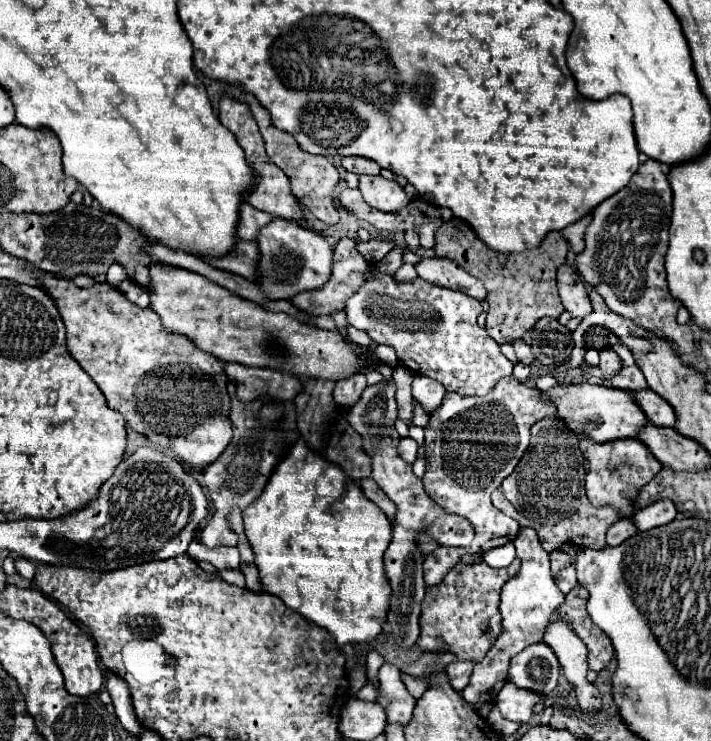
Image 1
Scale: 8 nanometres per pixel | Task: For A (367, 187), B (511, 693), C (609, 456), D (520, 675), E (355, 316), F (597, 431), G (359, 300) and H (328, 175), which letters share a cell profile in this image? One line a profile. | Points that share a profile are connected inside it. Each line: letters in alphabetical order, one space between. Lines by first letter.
A
B
C
D
E G
F
H

